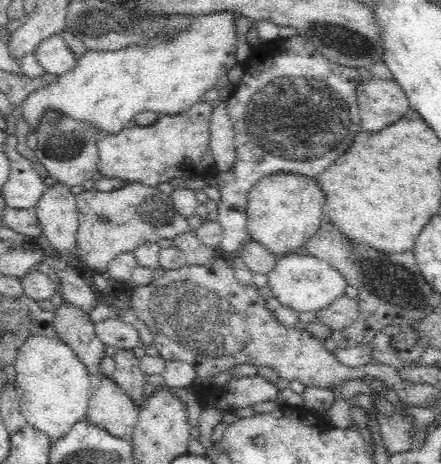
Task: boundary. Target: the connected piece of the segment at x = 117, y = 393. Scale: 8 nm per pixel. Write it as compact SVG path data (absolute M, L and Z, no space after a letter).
M108 377L93 381L91 388L92 396L85 418L88 423L112 436L130 436L139 415L134 400Z

